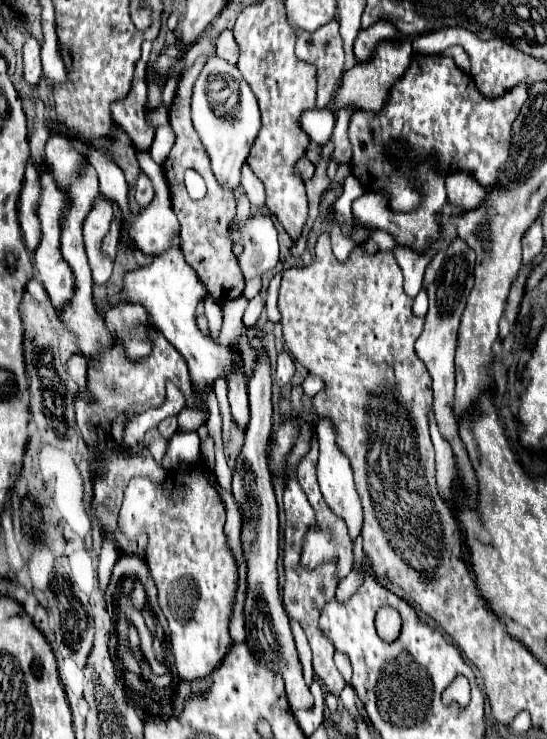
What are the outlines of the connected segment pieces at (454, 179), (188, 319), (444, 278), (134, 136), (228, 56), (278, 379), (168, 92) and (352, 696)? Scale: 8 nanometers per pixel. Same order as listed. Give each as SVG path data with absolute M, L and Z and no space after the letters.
M452 172L446 176L446 194L448 202L454 204L460 212L468 208L476 208L486 196L486 190L478 184L478 180L468 172Z
M164 252L162 256L156 256L152 260L150 266L146 268L140 268L136 272L130 272L126 276L126 282L124 282L124 288L120 292L120 300L122 302L140 302L144 304L144 308L148 310L148 316L152 318L152 324L166 336L166 340L186 358L186 364L188 364L188 372L190 372L190 382L192 382L192 396L194 398L202 398L206 400L206 390L208 388L214 388L214 382L218 378L224 378L228 380L228 376L234 372L234 358L232 358L232 350L238 350L242 354L242 348L240 348L240 338L242 338L242 314L246 310L246 304L248 300L244 296L236 298L236 300L228 300L228 302L222 302L222 316L224 316L224 322L222 322L222 330L220 334L214 338L212 334L202 334L196 326L196 306L194 306L194 298L184 298L182 300L182 284L202 284L202 280L196 276L196 272L192 270L192 266L186 264L182 252Z
M454 238L448 246L446 258L440 266L440 270L436 272L434 282L426 288L428 290L428 298L430 298L430 308L426 314L426 324L422 334L416 340L416 354L418 358L426 364L430 376L432 376L432 392L434 392L434 414L436 414L436 422L440 428L442 438L452 446L454 458L456 458L456 466L460 472L460 480L464 480L464 494L468 498L468 502L472 504L472 508L476 508L476 500L478 500L478 480L476 474L472 470L468 452L464 448L464 442L458 434L458 416L454 414L452 406L454 406L454 352L456 352L456 332L460 326L460 316L464 312L464 304L468 300L468 292L472 290L472 264L474 264L476 254L468 248L468 244L464 244L464 240Z
M144 41L141 45L141 57L135 67L132 90L124 100L111 104L110 109L118 126L130 136L138 150L148 150L154 140L154 128L146 118L148 112L148 84L146 84L147 63L152 49L152 42Z
M224 30L224 32L218 36L218 40L216 40L216 56L228 60L230 64L236 64L236 62L238 62L238 56L240 56L238 52L240 52L240 50L238 50L238 44L236 44L236 40L234 40L232 30Z
M280 352L278 354L278 370L276 370L274 382L278 386L286 386L292 380L292 376L294 376L294 362L286 352Z
M178 72L176 76L172 76L170 80L164 82L164 86L162 86L162 100L164 100L164 104L170 104L172 96L176 96L176 84L178 84L178 78L180 78L180 72Z
M346 684L346 688L340 692L339 697L342 704L344 704L344 708L346 708L354 718L360 716L360 712L358 712L358 704L356 704L356 692L354 692L352 684Z

